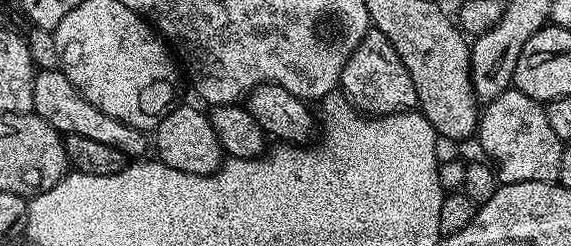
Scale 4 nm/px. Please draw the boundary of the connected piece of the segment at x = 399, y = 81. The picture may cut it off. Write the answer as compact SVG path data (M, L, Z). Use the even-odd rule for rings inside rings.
M374 27L368 29L353 55L349 55L339 76L339 85L342 96L364 115L384 117L387 113L405 113L414 110L419 103L417 87L413 87L405 63L401 63L387 36Z

